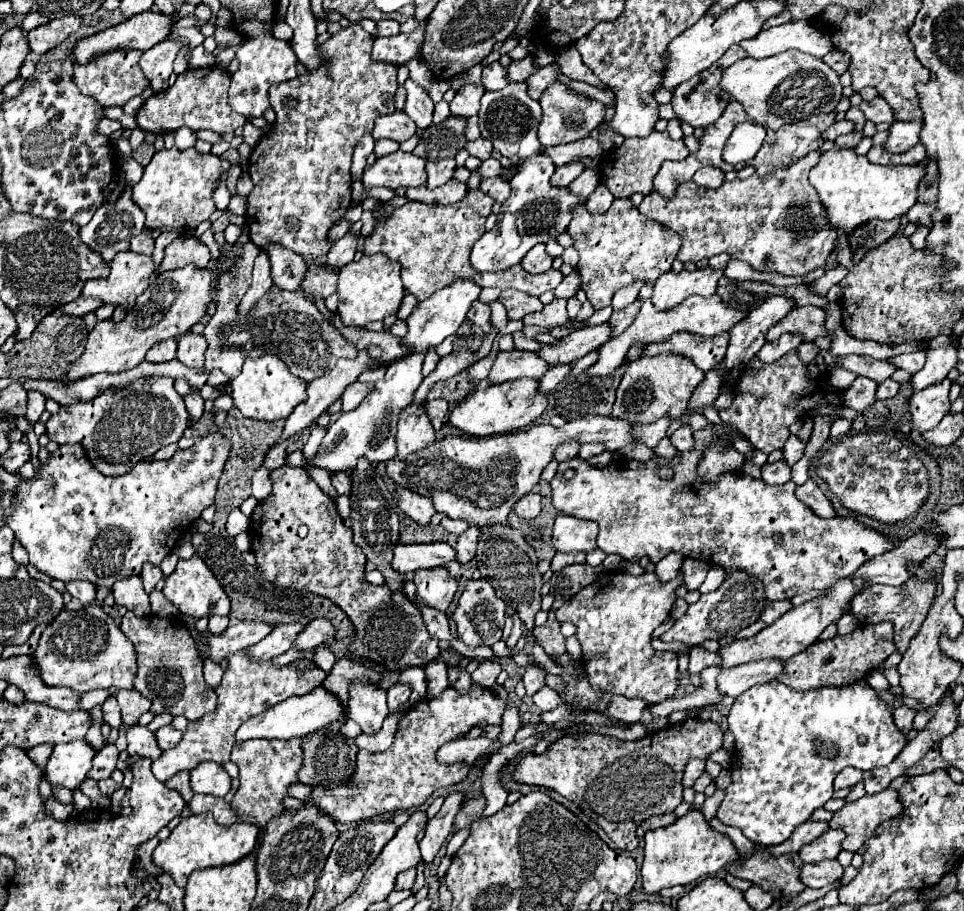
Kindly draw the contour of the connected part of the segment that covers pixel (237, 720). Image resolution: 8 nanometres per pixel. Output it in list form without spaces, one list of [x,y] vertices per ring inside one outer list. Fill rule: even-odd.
[[[241,649],[239,653],[233,653],[231,657],[227,657],[227,663],[229,663],[229,667],[225,669],[223,681],[219,683],[219,687],[215,687],[215,693],[217,693],[215,711],[203,715],[199,721],[189,721],[183,741],[173,749],[163,751],[163,755],[157,761],[153,761],[151,771],[155,775],[155,779],[165,783],[175,773],[179,773],[183,769],[191,771],[201,761],[215,761],[215,763],[223,765],[225,761],[229,761],[231,749],[235,745],[235,731],[247,719],[285,701],[291,695],[305,695],[305,693],[313,691],[325,679],[325,671],[319,667],[311,667],[311,669],[299,673],[295,669],[295,665],[279,667],[273,661],[255,661],[249,657],[247,649]]]

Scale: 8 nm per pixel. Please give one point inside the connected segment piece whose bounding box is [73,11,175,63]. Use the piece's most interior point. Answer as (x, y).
(141, 32)

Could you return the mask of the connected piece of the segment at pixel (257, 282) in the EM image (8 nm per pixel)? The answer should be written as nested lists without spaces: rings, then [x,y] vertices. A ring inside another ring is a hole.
[[[261,251],[259,257],[255,259],[255,267],[253,267],[253,285],[249,287],[249,291],[245,293],[241,305],[239,305],[239,315],[245,317],[249,311],[251,311],[251,305],[257,303],[257,299],[261,295],[267,293],[267,289],[273,285],[273,279],[271,279],[271,273],[269,273],[269,257]]]

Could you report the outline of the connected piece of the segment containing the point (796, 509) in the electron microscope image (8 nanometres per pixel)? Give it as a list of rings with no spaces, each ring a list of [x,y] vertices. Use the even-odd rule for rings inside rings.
[[[713,429],[693,431],[695,449],[683,451],[673,459],[649,459],[645,463],[631,459],[615,459],[607,467],[587,465],[583,459],[563,461],[555,479],[551,481],[553,489],[553,505],[559,513],[573,515],[579,519],[589,519],[599,525],[597,547],[603,553],[615,553],[627,561],[639,561],[641,557],[649,557],[651,563],[661,561],[667,553],[677,551],[683,557],[699,559],[709,565],[717,565],[725,569],[725,577],[733,571],[745,571],[755,575],[765,589],[765,597],[769,601],[791,599],[793,595],[811,591],[811,589],[827,589],[835,581],[843,577],[851,577],[867,559],[881,555],[893,549],[893,541],[883,537],[881,533],[859,525],[855,519],[821,519],[807,505],[803,505],[795,497],[795,483],[787,481],[785,485],[767,485],[763,479],[753,479],[749,475],[735,475],[733,471],[725,471],[717,481],[703,481],[697,473],[697,465],[705,453],[705,449],[713,441],[725,441],[727,437],[717,435]],[[657,465],[673,465],[675,477],[671,481],[663,481],[655,475]],[[567,469],[575,471],[573,479],[565,479],[563,473]],[[779,535],[781,541],[773,537]]]

